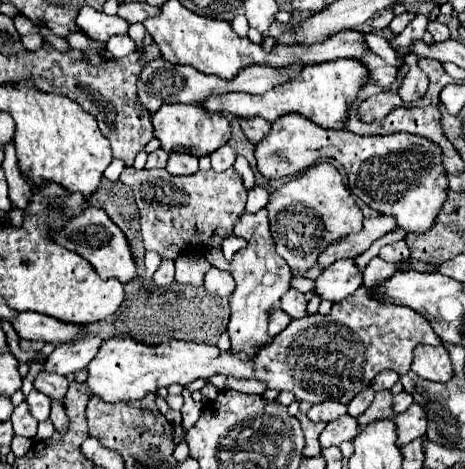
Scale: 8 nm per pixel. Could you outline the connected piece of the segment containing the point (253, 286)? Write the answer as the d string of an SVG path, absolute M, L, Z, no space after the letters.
M260 209L256 215L244 213L236 223L234 233L244 237L248 241L248 247L238 251L230 263L225 260L220 247L212 248L206 253L205 258L212 266L228 271L236 281L234 293L230 295L232 315L226 329L230 335L230 349L256 351L272 341L272 337L268 335L268 317L274 309L280 307L280 297L290 289L288 283L292 275L288 263L274 251L266 209Z

